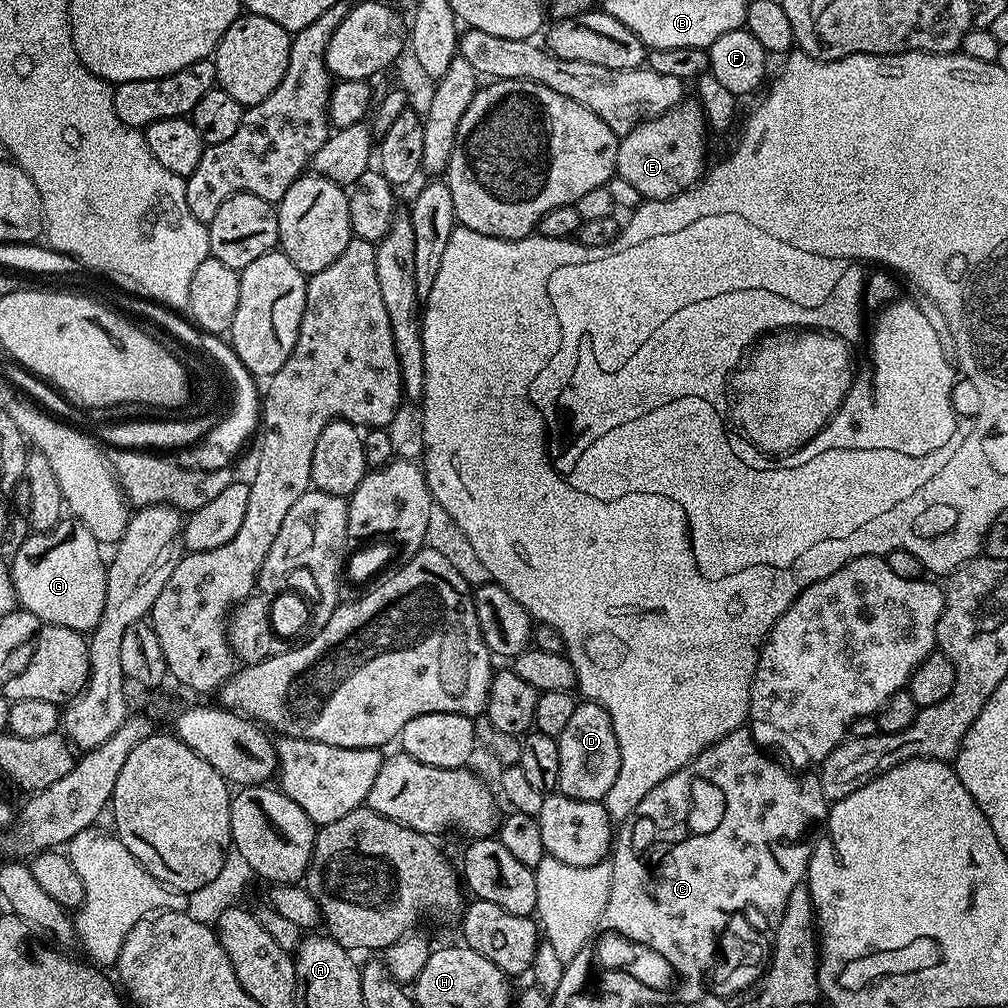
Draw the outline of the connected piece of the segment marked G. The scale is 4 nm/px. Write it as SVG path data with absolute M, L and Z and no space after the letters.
M75 518L59 520L49 532L32 532L24 537L22 546L10 557L12 581L16 599L23 611L34 614L48 624L66 626L81 634L91 633L104 613L106 606L106 578L108 570L105 557L100 557L102 545L90 534L85 524Z

